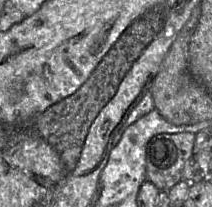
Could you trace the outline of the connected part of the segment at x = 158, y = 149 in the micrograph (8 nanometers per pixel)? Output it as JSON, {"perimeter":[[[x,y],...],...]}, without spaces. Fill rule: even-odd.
{"perimeter":[[[161,133],[150,139],[146,154],[146,180],[168,191],[182,180],[186,162],[193,156],[195,134]]]}

